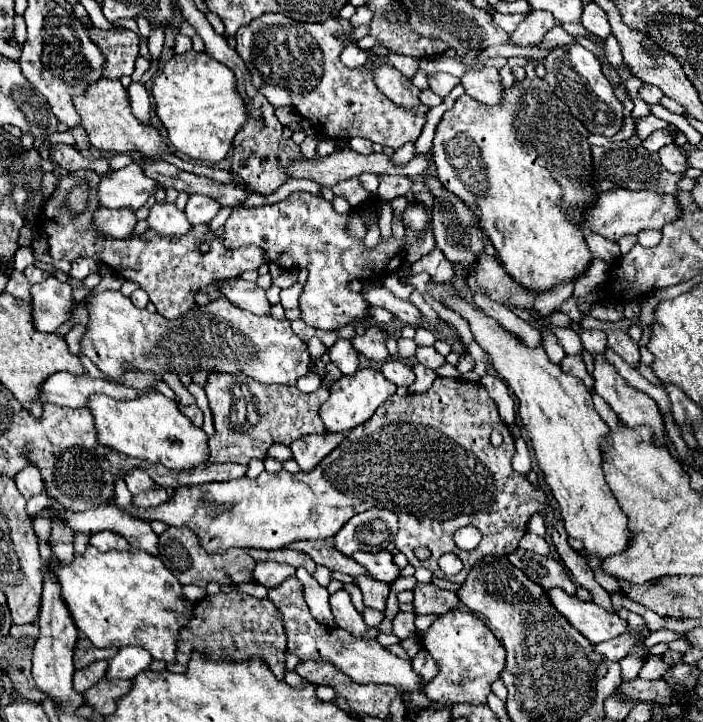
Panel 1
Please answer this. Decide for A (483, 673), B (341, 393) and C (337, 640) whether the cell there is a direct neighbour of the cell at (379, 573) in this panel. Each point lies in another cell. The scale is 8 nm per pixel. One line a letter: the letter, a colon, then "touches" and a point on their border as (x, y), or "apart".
A: apart
B: apart
C: apart

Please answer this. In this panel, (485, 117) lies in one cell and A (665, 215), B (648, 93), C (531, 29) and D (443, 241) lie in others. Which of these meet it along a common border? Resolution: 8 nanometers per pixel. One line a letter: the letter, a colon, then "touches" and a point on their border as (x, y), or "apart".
A: touches (584, 213)
B: apart
C: apart
D: touches (453, 193)

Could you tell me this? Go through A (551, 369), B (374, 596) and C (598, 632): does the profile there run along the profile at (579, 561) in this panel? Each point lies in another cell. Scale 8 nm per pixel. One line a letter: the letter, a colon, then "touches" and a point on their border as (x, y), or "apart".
A: touches (564, 527)
B: apart
C: touches (601, 606)

